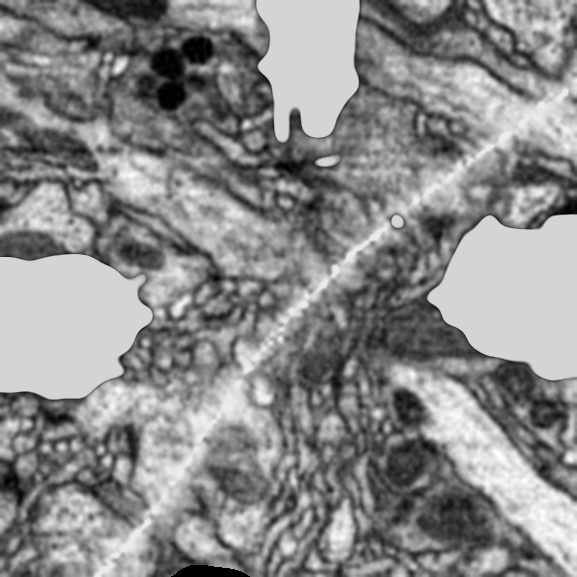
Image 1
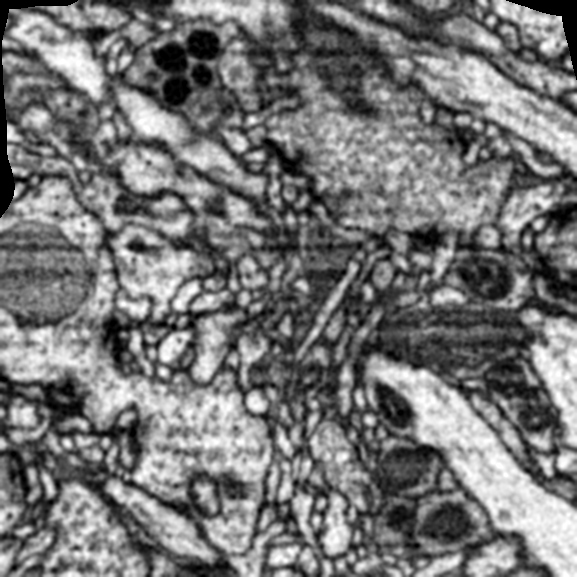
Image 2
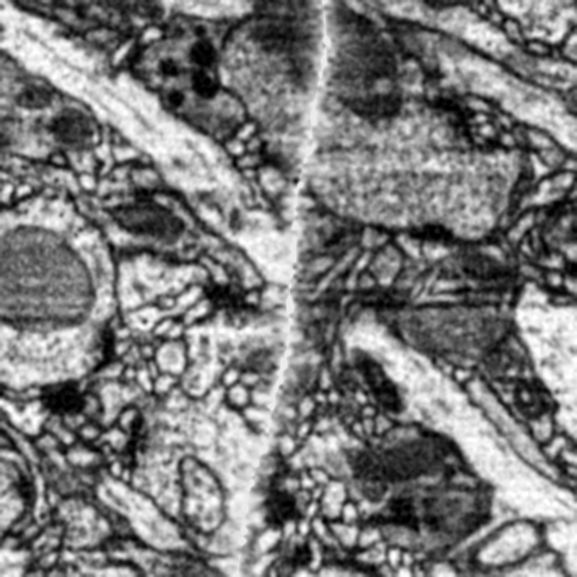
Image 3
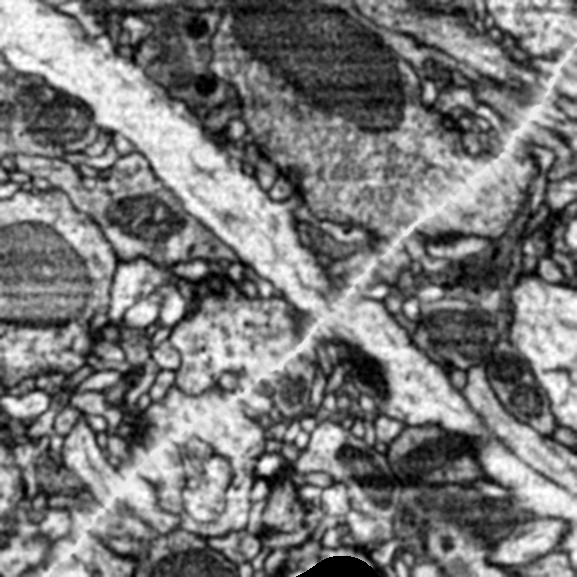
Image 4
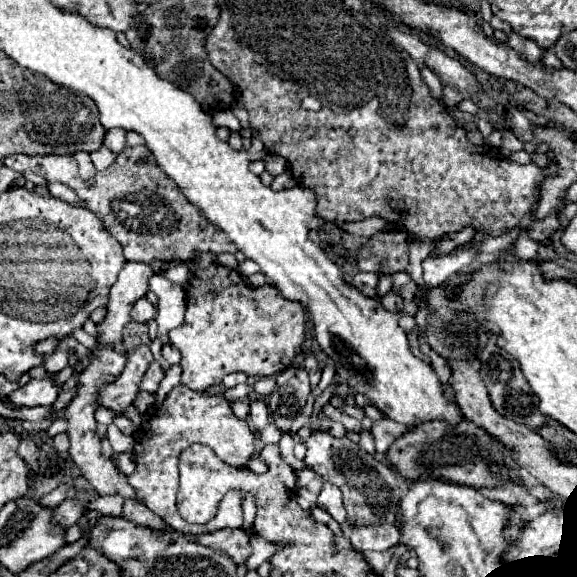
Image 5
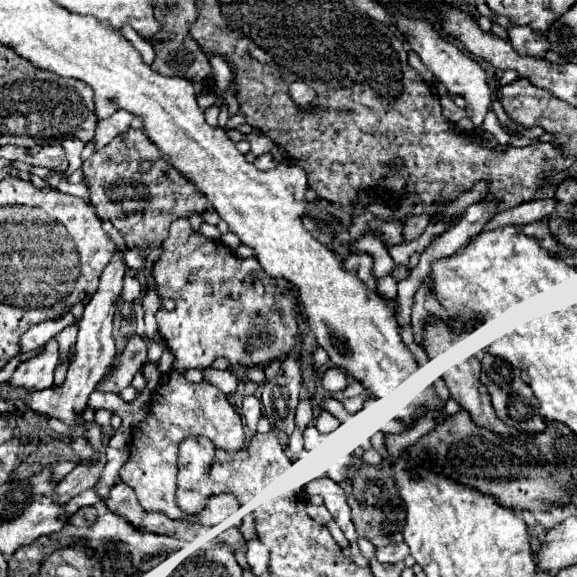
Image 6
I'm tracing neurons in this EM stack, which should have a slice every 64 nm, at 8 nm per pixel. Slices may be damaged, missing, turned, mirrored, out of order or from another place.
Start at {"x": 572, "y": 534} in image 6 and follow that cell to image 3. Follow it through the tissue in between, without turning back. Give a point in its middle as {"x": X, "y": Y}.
{"x": 517, "y": 541}

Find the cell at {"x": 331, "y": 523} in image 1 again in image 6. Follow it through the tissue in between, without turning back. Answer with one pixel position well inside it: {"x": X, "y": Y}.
{"x": 336, "y": 501}

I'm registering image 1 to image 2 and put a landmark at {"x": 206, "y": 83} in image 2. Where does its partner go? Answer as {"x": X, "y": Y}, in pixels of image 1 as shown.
{"x": 201, "y": 89}

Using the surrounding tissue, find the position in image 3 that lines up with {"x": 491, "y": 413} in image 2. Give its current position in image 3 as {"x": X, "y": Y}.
{"x": 492, "y": 405}

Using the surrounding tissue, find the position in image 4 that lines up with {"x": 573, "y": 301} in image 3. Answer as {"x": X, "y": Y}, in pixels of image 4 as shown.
{"x": 576, "y": 305}

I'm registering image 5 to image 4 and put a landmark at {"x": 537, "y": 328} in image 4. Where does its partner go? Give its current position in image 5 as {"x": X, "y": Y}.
{"x": 533, "y": 332}

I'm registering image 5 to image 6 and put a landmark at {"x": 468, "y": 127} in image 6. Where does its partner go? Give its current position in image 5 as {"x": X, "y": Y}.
{"x": 477, "y": 140}

